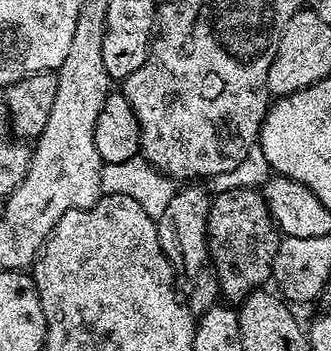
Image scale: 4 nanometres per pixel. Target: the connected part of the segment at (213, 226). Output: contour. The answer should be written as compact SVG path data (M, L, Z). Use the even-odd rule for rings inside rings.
M238 188L223 191L210 201L209 214L206 217L206 232L208 234L208 261L213 264L217 273L217 282L221 285L221 294L226 303L240 304L245 298L260 290L270 281L273 272L273 254L277 250L279 231L265 202L264 193L257 188Z

